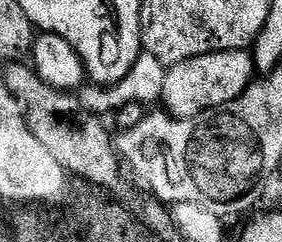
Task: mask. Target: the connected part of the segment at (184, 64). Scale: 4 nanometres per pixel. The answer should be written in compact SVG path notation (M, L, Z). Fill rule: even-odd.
M247 50L215 51L209 55L199 55L168 67L166 85L160 94L162 107L178 119L192 119L203 111L211 111L214 107L234 101L253 79L252 56Z

